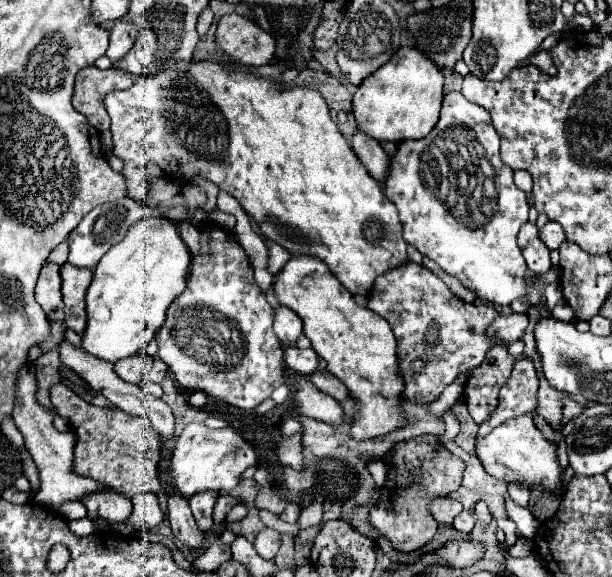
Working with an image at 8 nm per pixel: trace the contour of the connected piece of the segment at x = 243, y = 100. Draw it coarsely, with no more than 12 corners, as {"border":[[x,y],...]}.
{"border":[[209,58],[103,96],[127,198],[175,170],[351,292],[407,260],[315,88]]}

